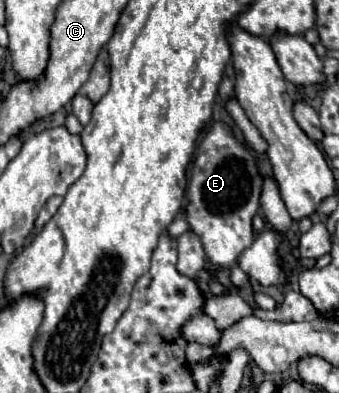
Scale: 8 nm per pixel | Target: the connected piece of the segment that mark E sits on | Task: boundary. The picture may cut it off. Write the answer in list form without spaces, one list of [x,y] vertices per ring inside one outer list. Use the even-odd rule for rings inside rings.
[[[215,120],[197,148],[191,180],[185,192],[185,218],[191,230],[201,238],[211,264],[221,266],[213,278],[225,286],[231,286],[227,268],[237,262],[237,256],[249,248],[249,244],[253,244],[251,220],[259,210],[261,188],[263,176],[259,172],[259,160],[255,152],[239,142],[225,122]]]

